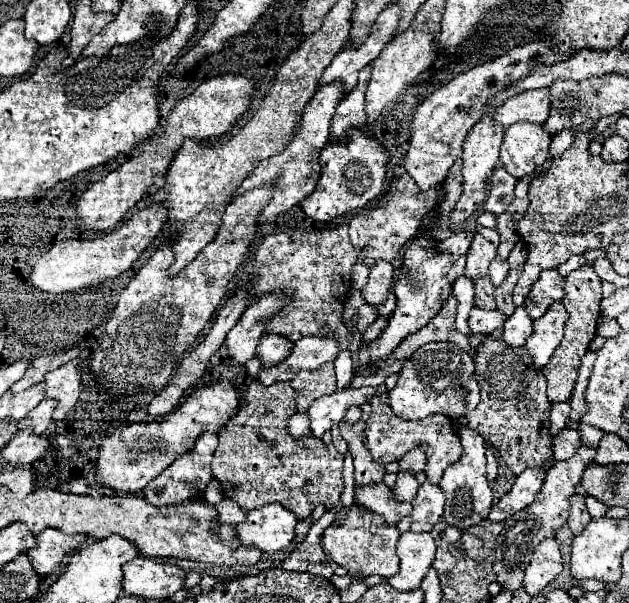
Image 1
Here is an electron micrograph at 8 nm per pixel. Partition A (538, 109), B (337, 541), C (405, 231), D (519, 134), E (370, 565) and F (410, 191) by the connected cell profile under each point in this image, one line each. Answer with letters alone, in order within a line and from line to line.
A
B E
C F
D

